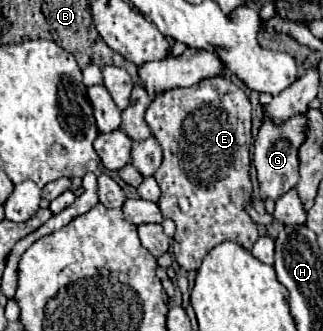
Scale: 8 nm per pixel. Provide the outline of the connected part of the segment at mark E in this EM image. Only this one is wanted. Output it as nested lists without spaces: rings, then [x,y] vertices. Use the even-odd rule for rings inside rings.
[[[224,75],[202,79],[192,87],[178,87],[162,91],[154,97],[146,109],[146,123],[152,129],[152,135],[164,149],[164,161],[154,173],[162,195],[158,207],[162,217],[168,217],[176,223],[174,235],[174,257],[184,271],[198,271],[204,255],[222,241],[236,241],[244,249],[252,249],[258,239],[258,227],[246,213],[246,205],[252,201],[252,181],[250,181],[250,101],[246,93],[234,85]],[[186,197],[188,207],[180,205],[180,199]]]

